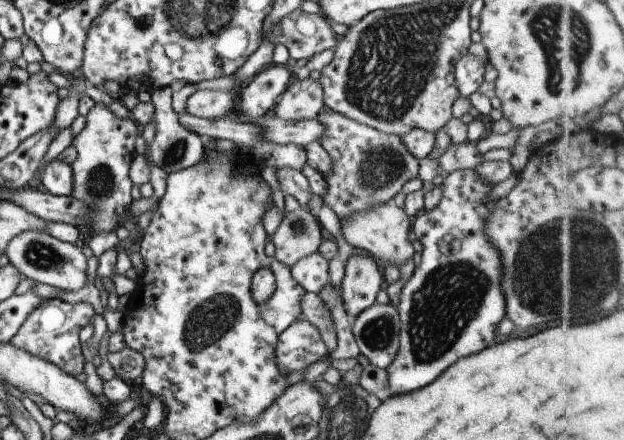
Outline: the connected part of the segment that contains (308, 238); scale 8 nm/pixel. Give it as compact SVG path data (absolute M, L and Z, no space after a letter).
M299 207L282 217L280 227L273 233L275 257L286 267L318 251L322 243L321 219Z

